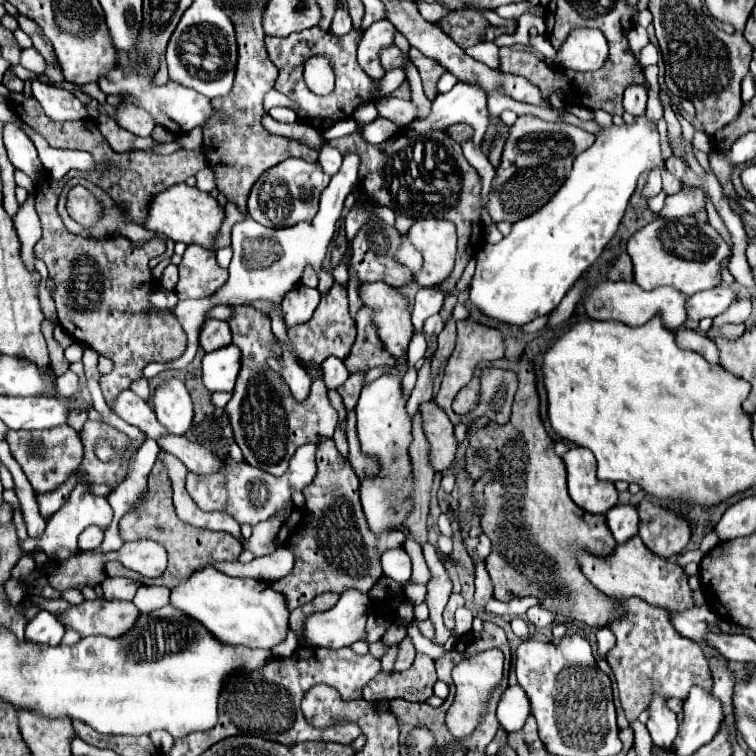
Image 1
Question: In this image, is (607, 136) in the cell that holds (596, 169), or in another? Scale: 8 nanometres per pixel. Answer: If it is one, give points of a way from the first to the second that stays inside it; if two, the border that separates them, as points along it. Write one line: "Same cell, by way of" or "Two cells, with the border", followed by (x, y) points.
Same cell, by way of (600, 166)

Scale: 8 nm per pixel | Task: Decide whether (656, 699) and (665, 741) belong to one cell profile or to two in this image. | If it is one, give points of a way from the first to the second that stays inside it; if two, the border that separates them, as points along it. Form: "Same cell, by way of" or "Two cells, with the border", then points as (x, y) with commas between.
Same cell, by way of (663, 721)

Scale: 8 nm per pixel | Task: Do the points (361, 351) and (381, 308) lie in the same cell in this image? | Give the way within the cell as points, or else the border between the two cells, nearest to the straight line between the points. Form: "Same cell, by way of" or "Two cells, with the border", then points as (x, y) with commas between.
Two cells, with the border (363, 306), (369, 307), (372, 310), (372, 319), (378, 337), (383, 343), (384, 349), (397, 360)

